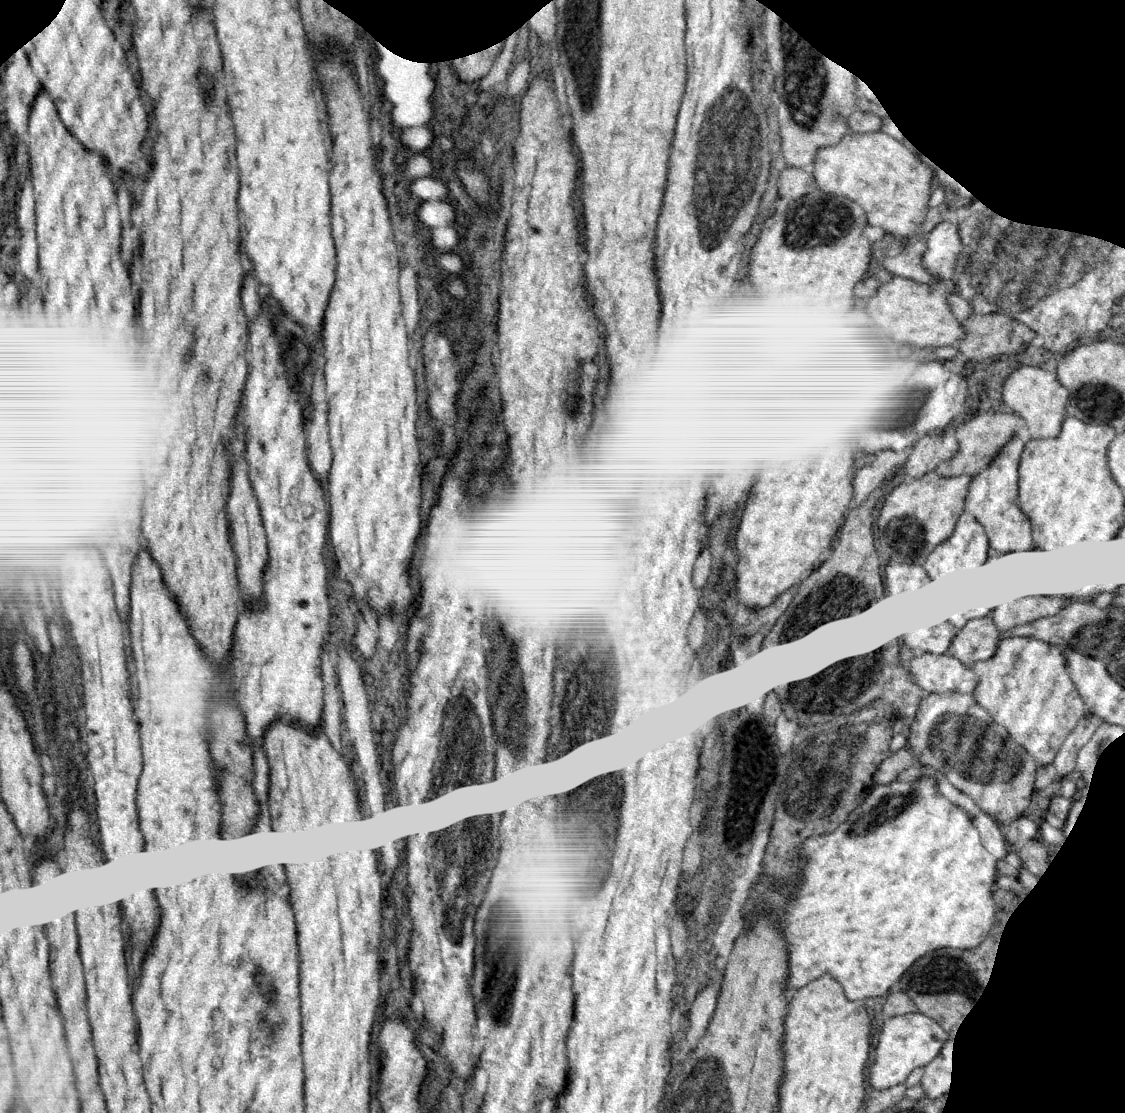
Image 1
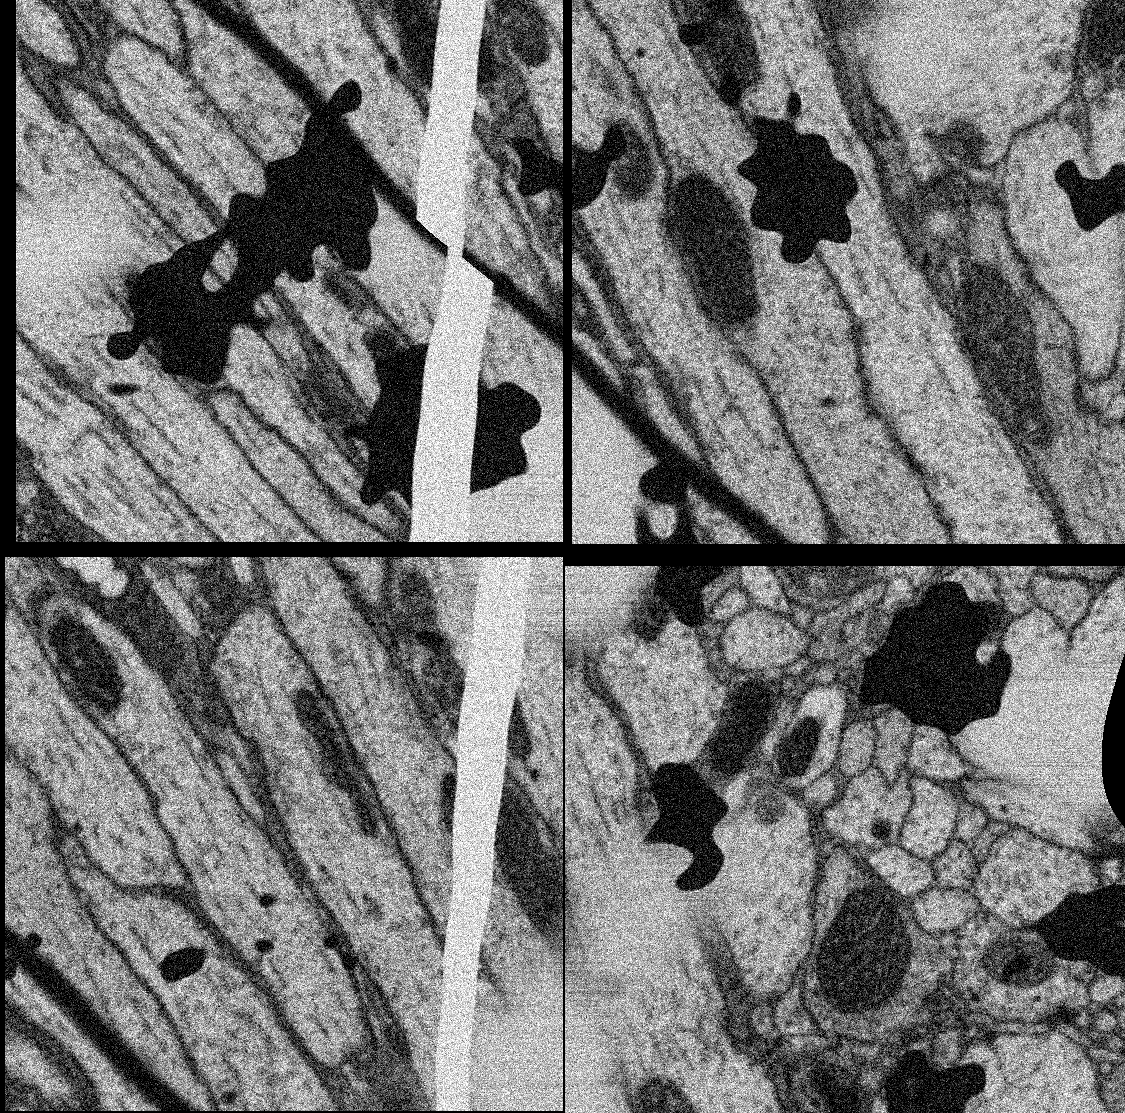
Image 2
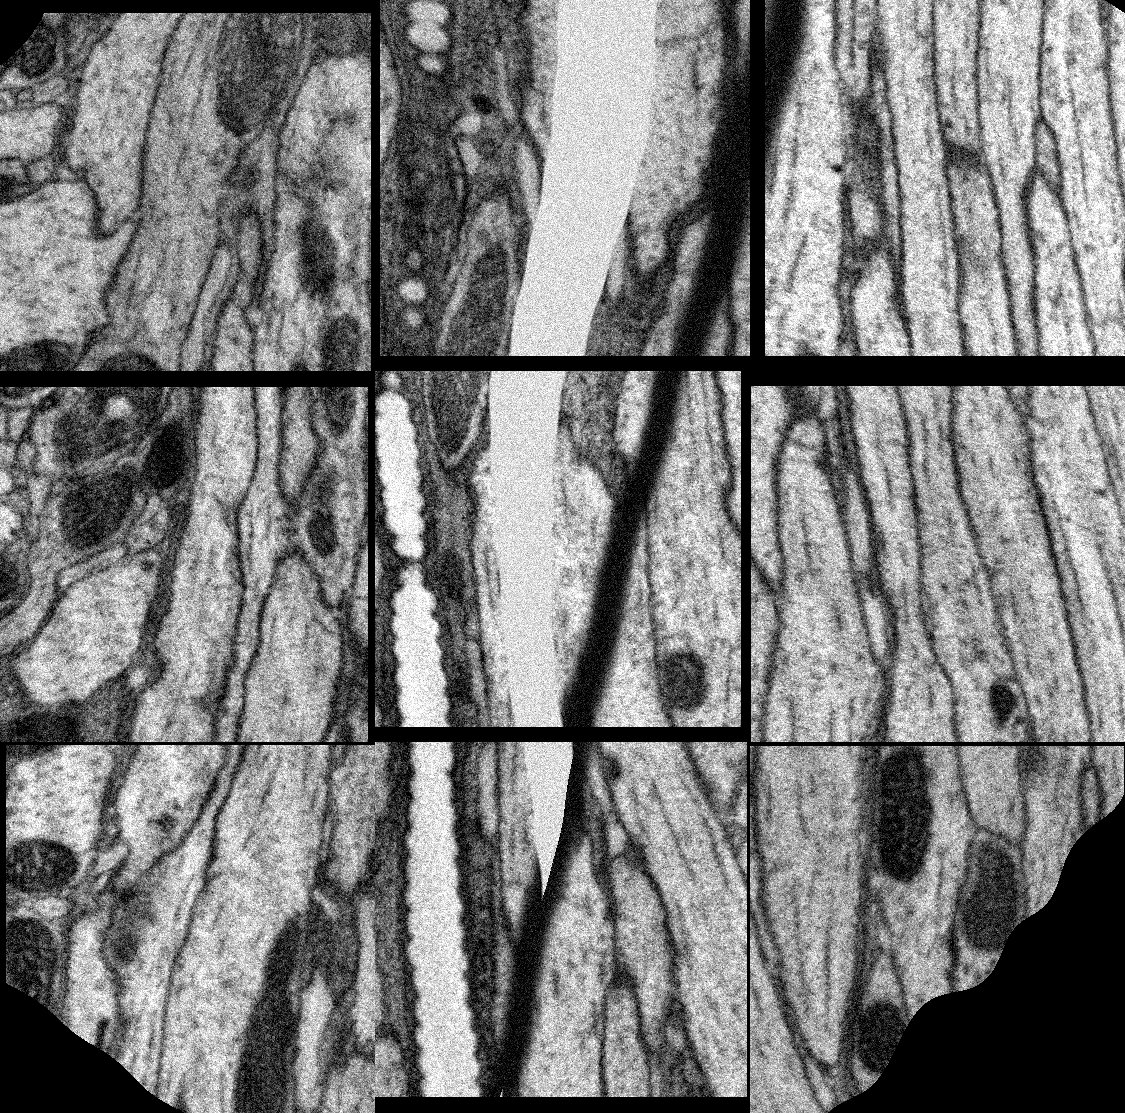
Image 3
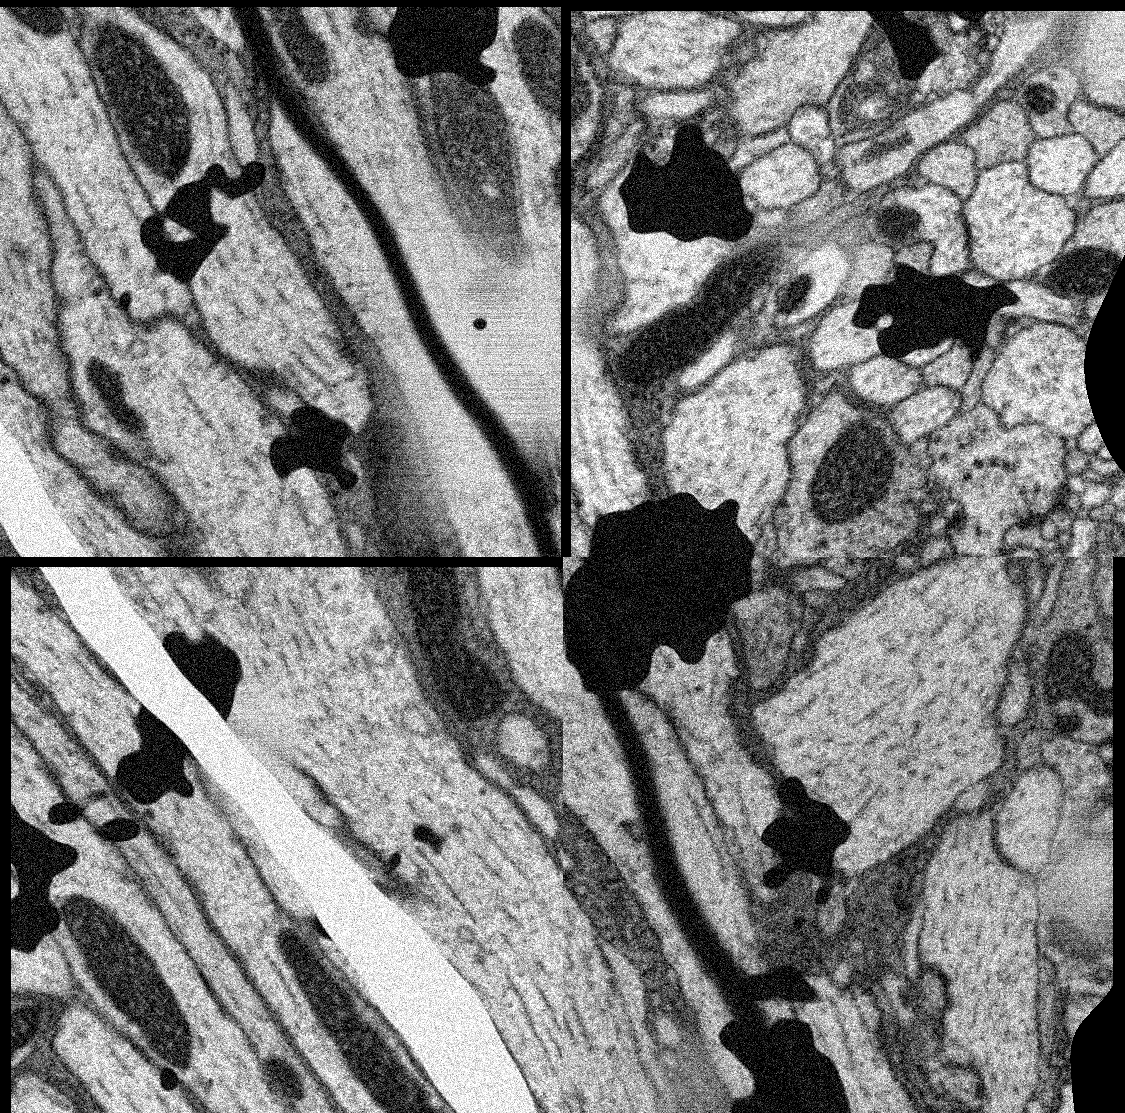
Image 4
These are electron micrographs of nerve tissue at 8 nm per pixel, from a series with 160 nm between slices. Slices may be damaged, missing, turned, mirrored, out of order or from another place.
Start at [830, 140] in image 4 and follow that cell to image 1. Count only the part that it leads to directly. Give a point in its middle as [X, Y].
[945, 245]

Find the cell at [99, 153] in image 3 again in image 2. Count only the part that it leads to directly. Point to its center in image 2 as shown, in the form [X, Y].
[1062, 217]

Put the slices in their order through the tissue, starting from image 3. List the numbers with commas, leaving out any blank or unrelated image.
3, 1, 2, 4

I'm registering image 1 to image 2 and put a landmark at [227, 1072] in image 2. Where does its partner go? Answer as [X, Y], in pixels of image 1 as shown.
[260, 459]

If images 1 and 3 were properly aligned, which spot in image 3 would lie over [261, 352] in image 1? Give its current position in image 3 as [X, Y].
[594, 801]

